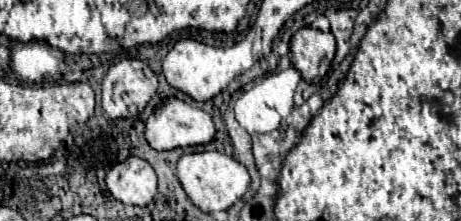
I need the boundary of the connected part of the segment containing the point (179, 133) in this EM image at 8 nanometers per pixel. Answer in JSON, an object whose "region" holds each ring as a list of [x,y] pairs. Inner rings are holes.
{"region":[[[169,97],[163,101],[163,105],[153,111],[145,123],[145,139],[155,151],[167,151],[175,147],[195,147],[205,145],[213,139],[215,125],[209,113],[201,111],[199,107],[193,107],[177,97]]]}

